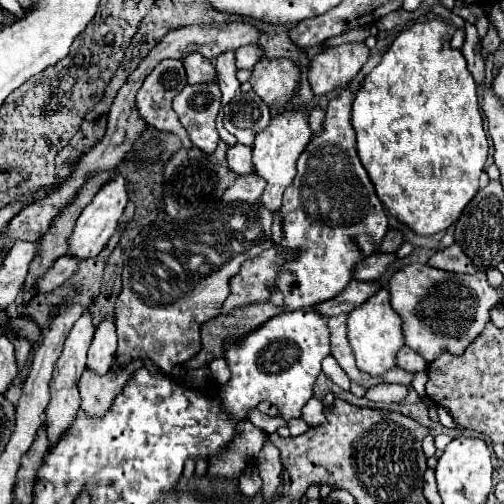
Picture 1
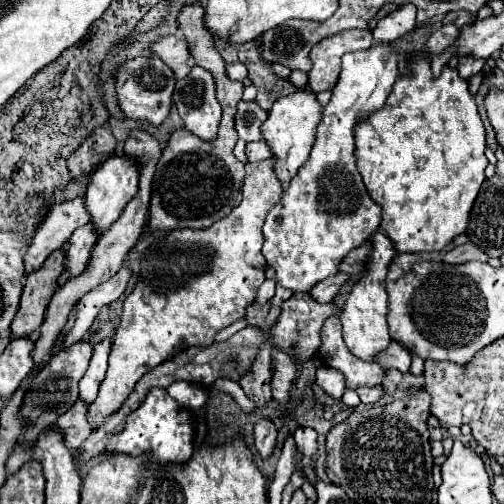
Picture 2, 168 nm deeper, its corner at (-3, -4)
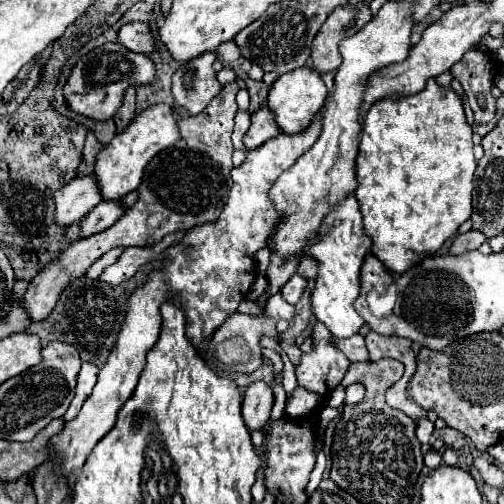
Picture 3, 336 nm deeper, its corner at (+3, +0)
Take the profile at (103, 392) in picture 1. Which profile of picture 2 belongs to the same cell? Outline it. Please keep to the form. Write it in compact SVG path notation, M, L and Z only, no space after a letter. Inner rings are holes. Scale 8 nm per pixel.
M81 398L71 406L71 410L67 410L65 414L59 416L59 420L55 422L57 428L63 430L65 434L65 442L67 442L67 448L71 450L77 450L85 440L87 436L91 434L91 424L87 420L89 416L89 406L87 402L83 402Z

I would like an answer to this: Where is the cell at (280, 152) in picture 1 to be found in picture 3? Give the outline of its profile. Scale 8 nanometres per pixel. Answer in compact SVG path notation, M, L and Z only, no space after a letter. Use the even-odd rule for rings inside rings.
M301 66L287 74L281 74L275 80L275 84L269 90L267 104L275 112L281 132L297 134L297 132L305 130L305 126L309 126L309 122L313 120L313 114L323 108L325 98L327 98L327 88L321 80L321 74L317 70L311 70L309 66Z

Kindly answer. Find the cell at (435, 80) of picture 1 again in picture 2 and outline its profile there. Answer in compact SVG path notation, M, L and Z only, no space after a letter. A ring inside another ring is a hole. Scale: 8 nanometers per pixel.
M409 62L403 66L387 102L383 108L367 114L365 118L359 118L359 122L355 124L355 142L357 142L357 166L359 166L359 172L363 176L363 182L371 194L371 198L383 208L383 222L381 222L381 228L389 234L389 238L395 242L395 248L399 252L431 252L431 250L441 250L445 248L457 234L463 234L465 228L467 228L467 222L469 222L469 212L471 212L471 206L479 194L479 188L485 180L485 174L483 170L487 168L489 160L485 156L485 150L487 150L487 142L485 142L485 128L483 128L483 122L481 122L481 116L477 112L477 104L475 104L475 96L469 92L469 82L465 78L459 76L457 68L451 68L451 66L443 66L443 72L441 76L433 76L431 72L431 62Z

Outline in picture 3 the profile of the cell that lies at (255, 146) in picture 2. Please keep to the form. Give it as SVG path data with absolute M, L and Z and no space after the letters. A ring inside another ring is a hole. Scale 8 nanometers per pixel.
M263 106L259 108L257 112L251 114L251 128L249 132L245 134L243 142L249 150L255 150L257 146L265 144L269 138L273 138L273 134L279 134L279 126L275 122L275 116L273 116L273 110L269 106Z

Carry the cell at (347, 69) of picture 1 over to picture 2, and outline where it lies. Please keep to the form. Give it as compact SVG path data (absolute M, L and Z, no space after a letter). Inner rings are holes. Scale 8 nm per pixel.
M347 30L347 34L337 34L337 38L325 38L317 46L313 46L309 58L313 68L309 72L309 88L311 92L331 90L337 82L341 70L341 58L347 52L367 50L373 44L371 30Z

